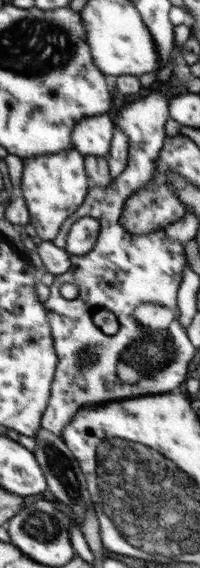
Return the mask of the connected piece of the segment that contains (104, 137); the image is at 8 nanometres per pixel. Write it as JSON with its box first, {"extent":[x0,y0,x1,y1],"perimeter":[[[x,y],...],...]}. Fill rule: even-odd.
{"extent":[72,113,114,157],"perimeter":[[[111,113],[82,118],[72,128],[72,145],[84,156],[108,157],[114,129]]]}

